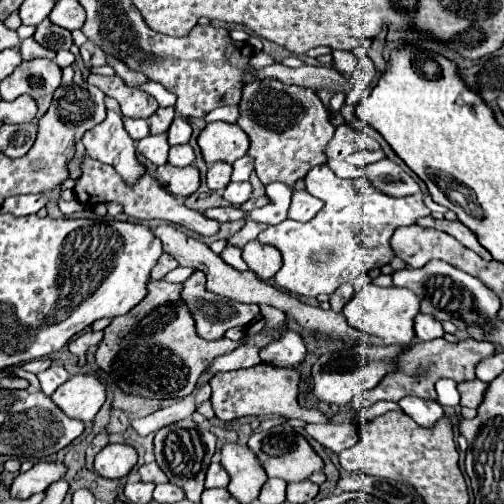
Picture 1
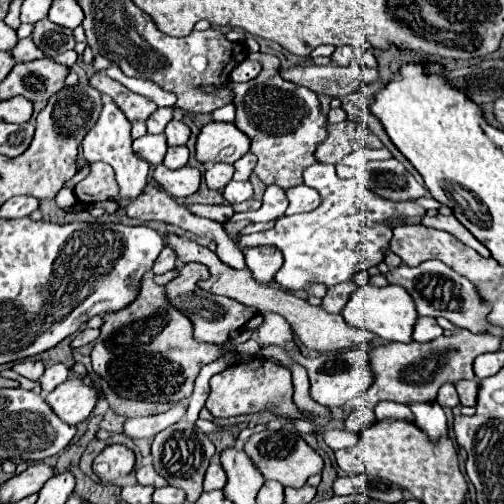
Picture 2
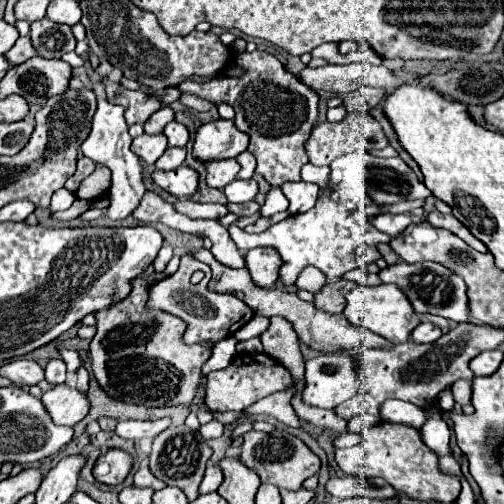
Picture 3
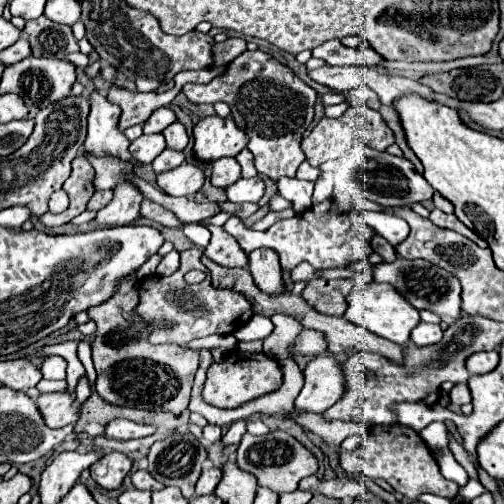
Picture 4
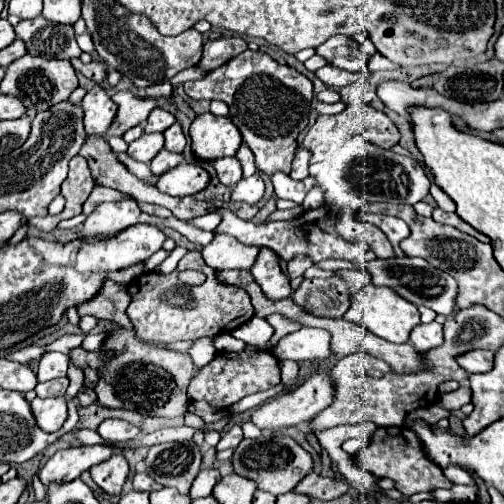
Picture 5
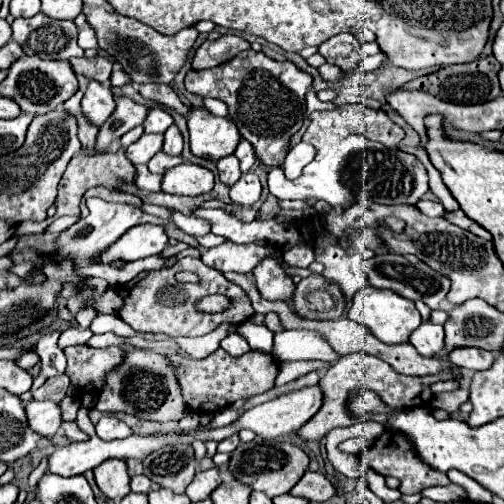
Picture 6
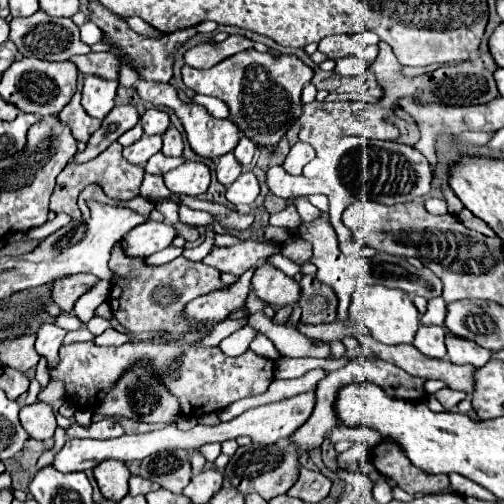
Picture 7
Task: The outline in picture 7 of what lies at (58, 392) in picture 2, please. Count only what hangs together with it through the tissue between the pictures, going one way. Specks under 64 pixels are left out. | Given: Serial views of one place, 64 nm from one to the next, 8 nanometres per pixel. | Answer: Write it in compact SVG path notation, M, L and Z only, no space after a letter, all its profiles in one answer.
M34 402L20 410L20 422L24 424L26 432L30 432L36 440L50 440L56 430L56 416L50 404Z

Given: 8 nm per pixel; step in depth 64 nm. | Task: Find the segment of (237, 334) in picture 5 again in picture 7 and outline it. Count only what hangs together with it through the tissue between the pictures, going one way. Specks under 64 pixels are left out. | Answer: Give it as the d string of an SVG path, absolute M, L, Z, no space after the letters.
M262 332L256 334L256 338L254 338L252 344L250 344L250 350L254 350L256 354L260 354L260 356L264 356L264 358L278 360L278 352L276 352L274 344L272 344L272 342L262 334Z

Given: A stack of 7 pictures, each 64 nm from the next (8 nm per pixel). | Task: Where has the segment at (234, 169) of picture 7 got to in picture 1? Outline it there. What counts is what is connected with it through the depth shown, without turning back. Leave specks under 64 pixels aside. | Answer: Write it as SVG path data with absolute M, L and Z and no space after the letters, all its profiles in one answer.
M216 162L208 168L208 176L206 176L206 184L210 190L222 192L228 184L230 184L230 174L232 174L232 166L226 162Z

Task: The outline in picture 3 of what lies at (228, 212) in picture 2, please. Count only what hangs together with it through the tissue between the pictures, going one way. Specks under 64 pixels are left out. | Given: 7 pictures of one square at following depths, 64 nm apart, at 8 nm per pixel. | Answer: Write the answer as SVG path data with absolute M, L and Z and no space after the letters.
M192 200L176 202L176 210L184 212L186 216L192 216L192 218L214 218L214 220L228 214L228 208L222 204L198 204Z

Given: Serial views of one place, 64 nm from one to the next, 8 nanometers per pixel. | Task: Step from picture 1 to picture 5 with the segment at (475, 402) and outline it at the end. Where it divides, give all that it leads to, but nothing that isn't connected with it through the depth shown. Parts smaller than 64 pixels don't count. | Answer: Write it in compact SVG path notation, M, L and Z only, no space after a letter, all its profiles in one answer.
M460 386L450 394L440 394L440 400L438 400L438 404L446 410L458 410L460 406L464 406L468 402L470 402L470 388L468 386Z

